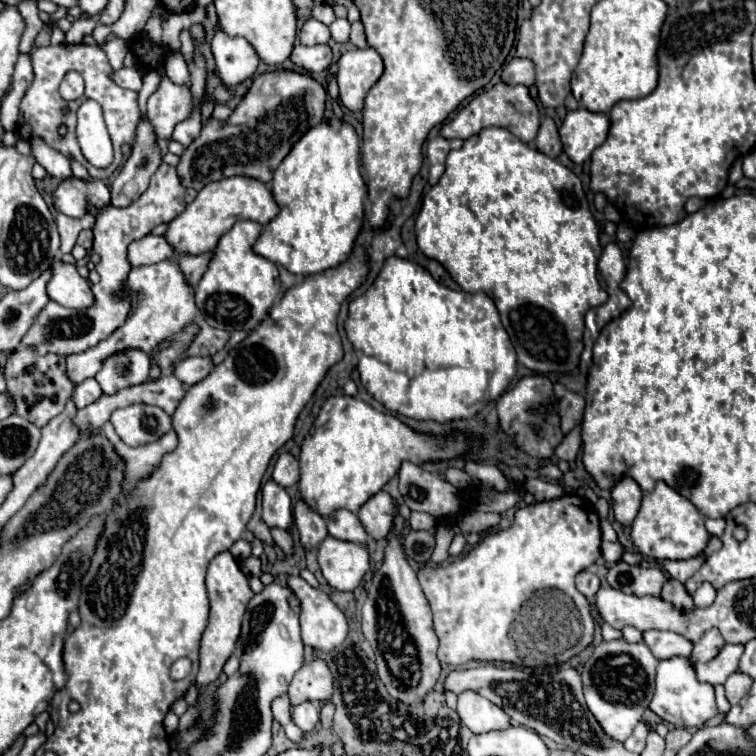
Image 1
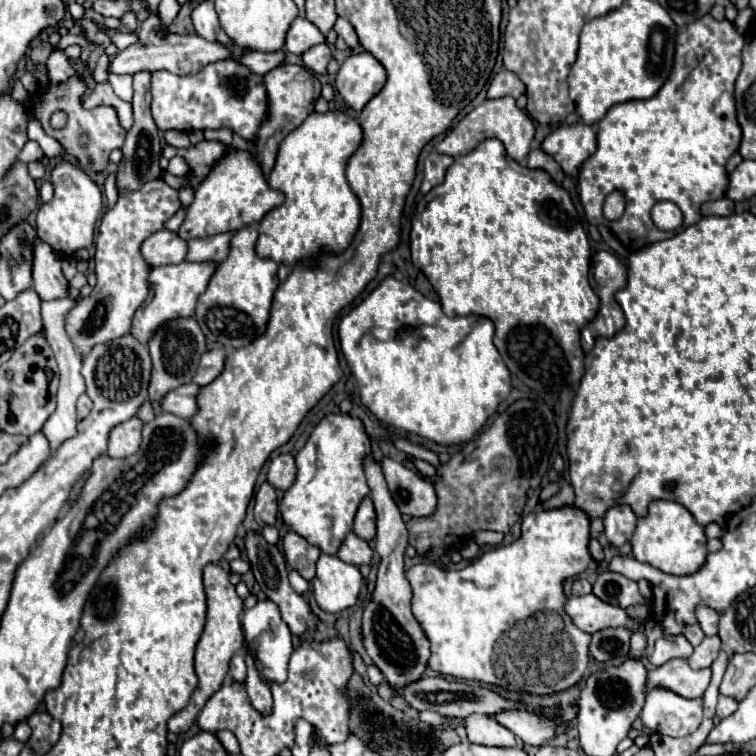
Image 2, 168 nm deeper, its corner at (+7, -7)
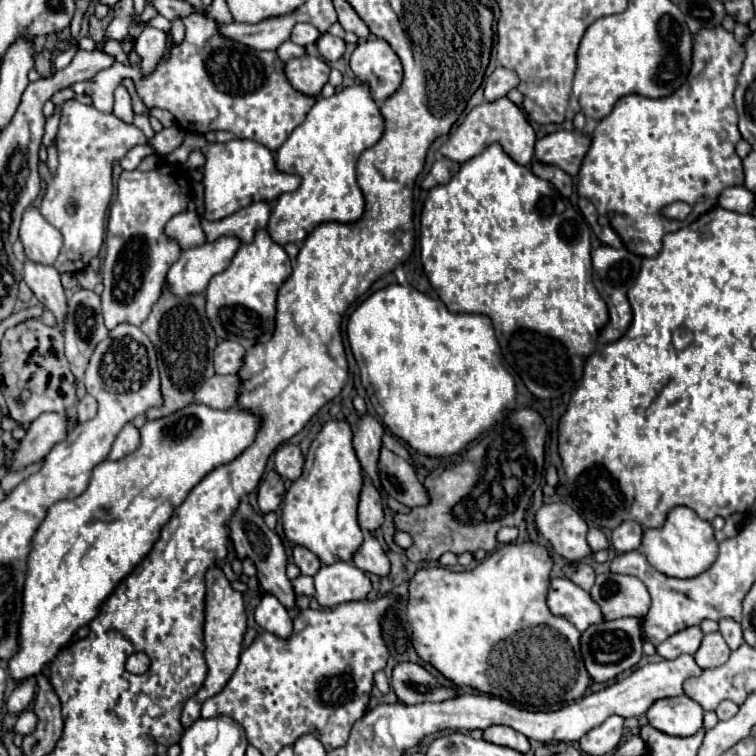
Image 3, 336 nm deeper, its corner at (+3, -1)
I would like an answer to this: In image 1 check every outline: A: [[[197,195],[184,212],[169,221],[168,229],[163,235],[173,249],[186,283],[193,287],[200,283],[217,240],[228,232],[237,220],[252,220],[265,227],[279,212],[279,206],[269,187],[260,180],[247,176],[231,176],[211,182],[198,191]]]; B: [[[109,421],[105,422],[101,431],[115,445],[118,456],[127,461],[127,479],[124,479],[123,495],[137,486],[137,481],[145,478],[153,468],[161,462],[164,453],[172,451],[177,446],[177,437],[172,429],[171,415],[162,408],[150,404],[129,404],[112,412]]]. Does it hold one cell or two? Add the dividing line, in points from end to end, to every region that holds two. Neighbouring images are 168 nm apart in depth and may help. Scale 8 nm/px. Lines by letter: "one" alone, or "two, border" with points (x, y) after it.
A: two, border (210, 253), (207, 251), (200, 255), (183, 254), (177, 258)
B: two, border (112, 423), (115, 433), (127, 445), (132, 447), (154, 442), (162, 435), (172, 431)

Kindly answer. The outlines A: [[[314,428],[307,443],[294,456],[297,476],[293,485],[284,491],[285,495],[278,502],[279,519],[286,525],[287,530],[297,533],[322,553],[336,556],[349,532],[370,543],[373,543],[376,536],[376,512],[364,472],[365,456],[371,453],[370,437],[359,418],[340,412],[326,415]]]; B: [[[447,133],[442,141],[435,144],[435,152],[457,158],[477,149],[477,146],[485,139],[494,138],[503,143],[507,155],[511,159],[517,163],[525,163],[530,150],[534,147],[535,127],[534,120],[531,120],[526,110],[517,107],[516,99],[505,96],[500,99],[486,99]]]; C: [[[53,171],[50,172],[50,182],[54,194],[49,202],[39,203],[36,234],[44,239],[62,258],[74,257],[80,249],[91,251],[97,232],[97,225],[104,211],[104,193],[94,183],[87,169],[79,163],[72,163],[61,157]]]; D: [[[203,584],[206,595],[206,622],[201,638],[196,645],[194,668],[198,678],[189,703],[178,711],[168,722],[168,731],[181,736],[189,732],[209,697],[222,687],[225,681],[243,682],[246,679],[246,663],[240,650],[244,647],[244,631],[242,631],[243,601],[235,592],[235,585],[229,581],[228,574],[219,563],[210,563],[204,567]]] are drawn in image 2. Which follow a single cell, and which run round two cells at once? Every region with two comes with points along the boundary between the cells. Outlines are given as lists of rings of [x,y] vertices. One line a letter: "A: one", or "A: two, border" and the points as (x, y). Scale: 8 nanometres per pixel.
A: two, border (369, 496), (366, 496), (358, 504), (351, 526), (352, 531)
B: one
C: one
D: two, border (239, 652), (229, 661), (227, 680)

